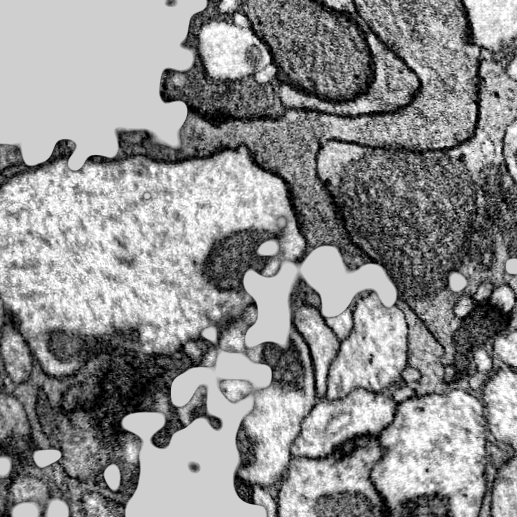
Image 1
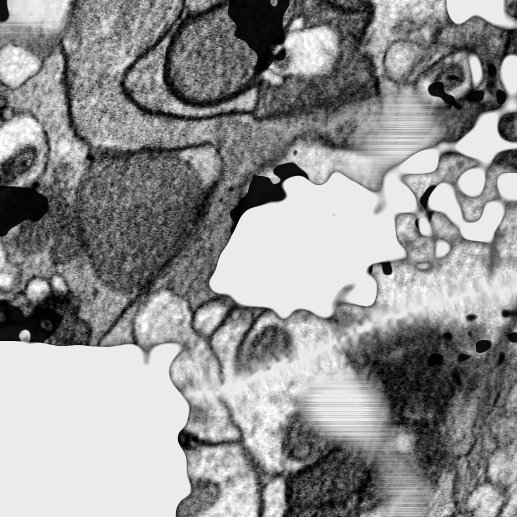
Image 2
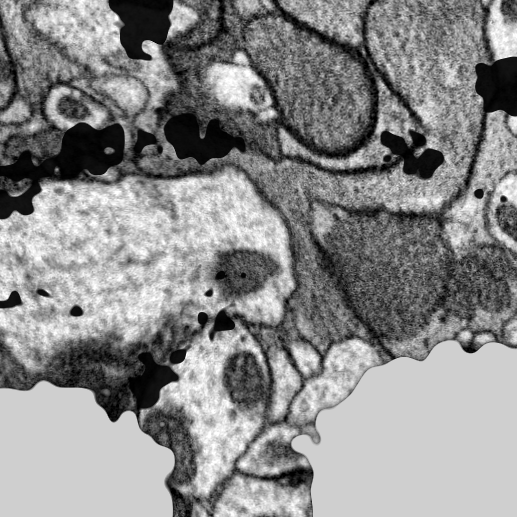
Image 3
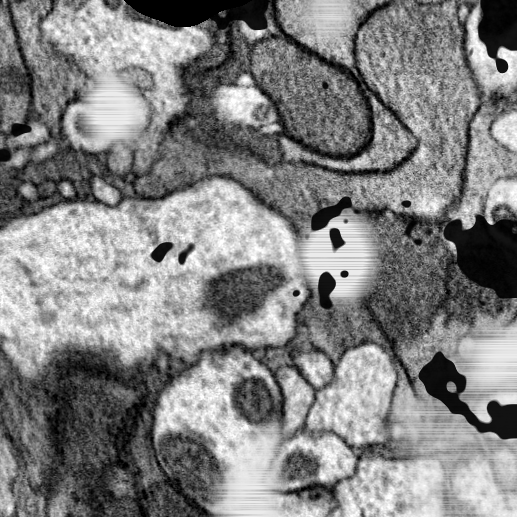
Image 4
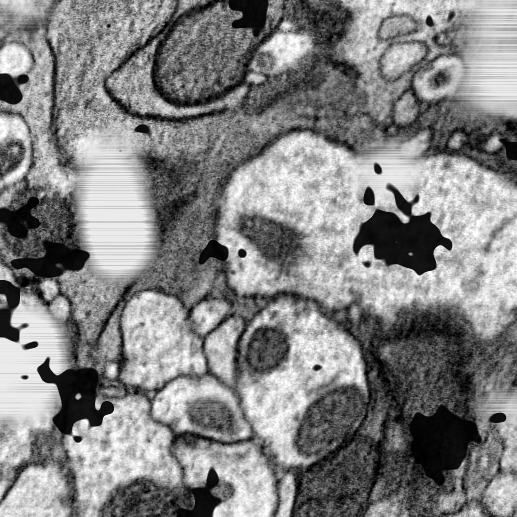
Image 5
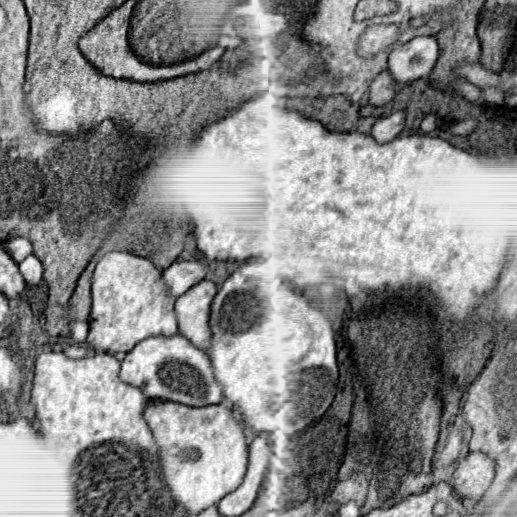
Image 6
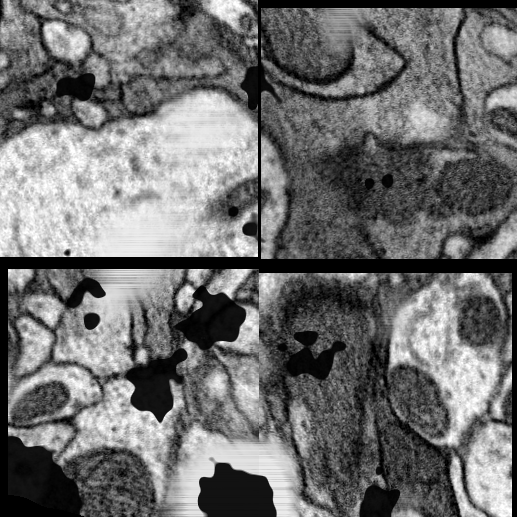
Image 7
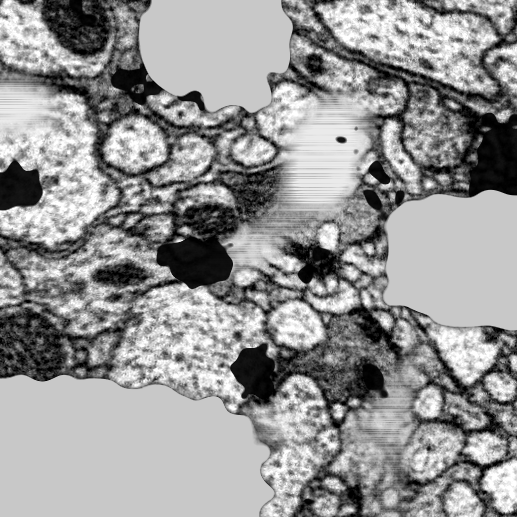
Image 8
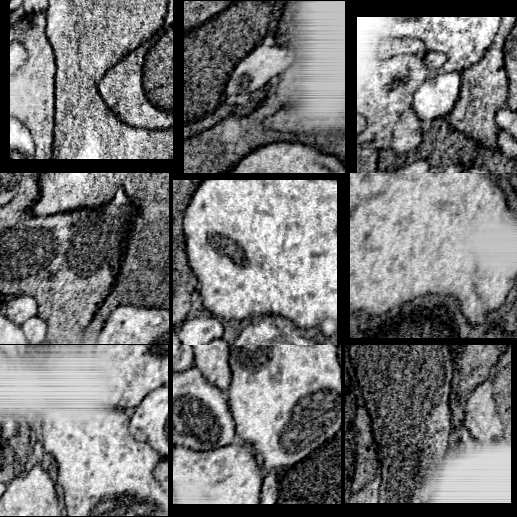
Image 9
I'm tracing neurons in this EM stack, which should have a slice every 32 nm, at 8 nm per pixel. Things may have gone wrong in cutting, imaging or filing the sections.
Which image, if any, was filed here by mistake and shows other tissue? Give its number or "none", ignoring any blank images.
8

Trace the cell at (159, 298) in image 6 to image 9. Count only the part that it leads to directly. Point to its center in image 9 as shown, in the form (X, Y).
(140, 350)

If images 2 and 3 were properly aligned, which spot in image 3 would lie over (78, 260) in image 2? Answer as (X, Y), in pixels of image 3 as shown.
(446, 314)

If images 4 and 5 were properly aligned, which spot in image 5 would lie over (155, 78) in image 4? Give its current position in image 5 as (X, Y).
(378, 25)

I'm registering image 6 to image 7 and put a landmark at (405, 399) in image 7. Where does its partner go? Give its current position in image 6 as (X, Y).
(315, 396)

